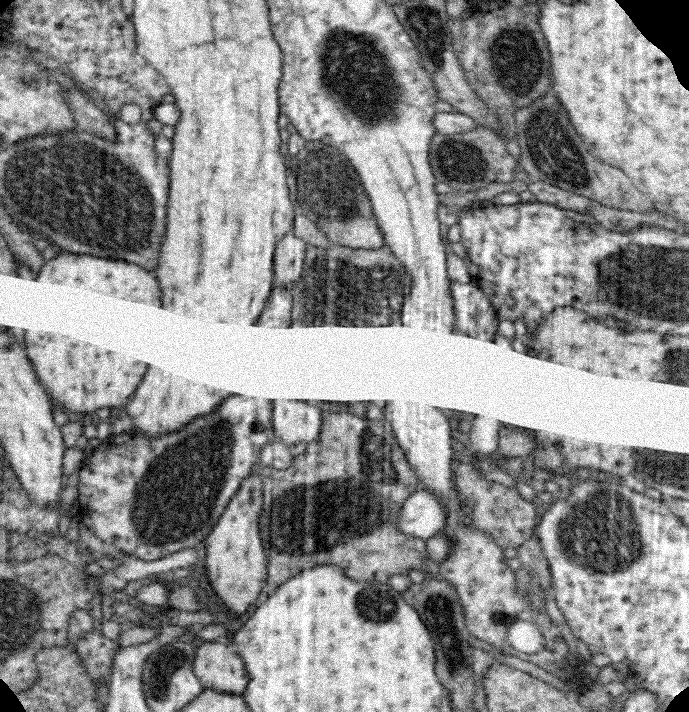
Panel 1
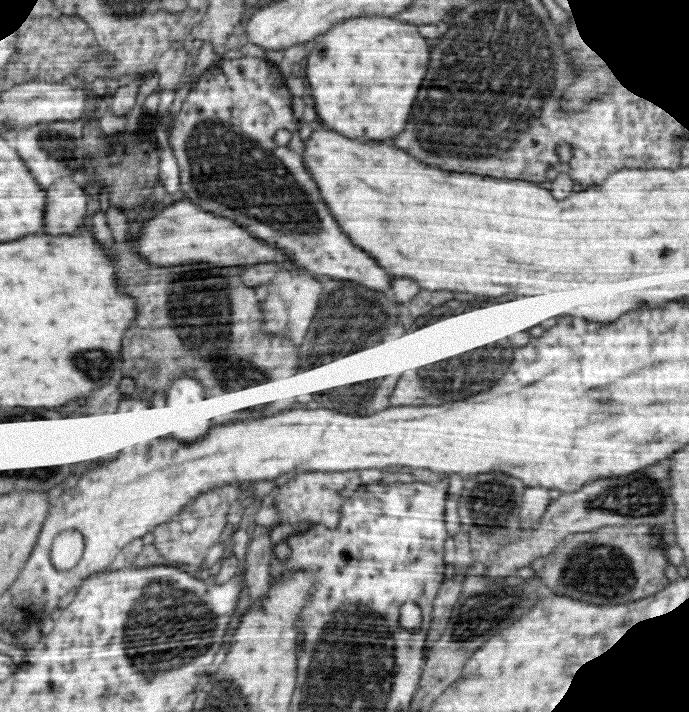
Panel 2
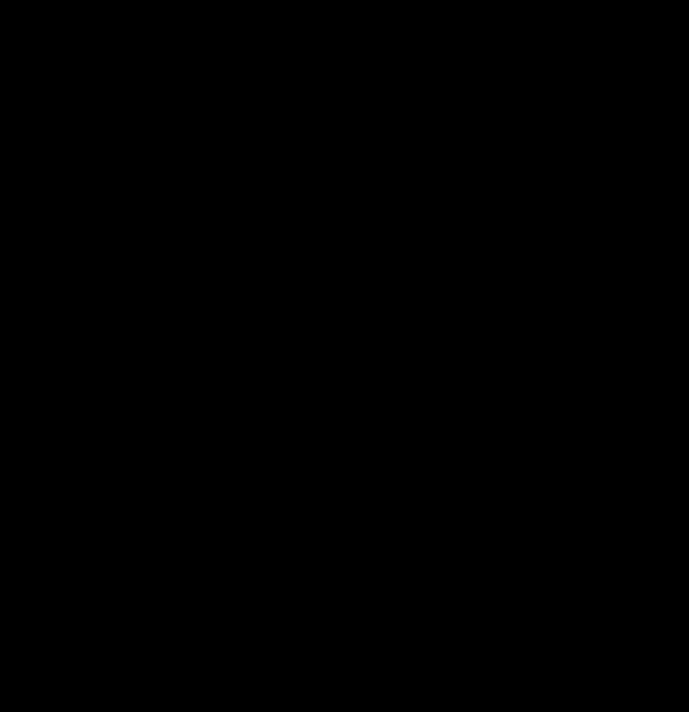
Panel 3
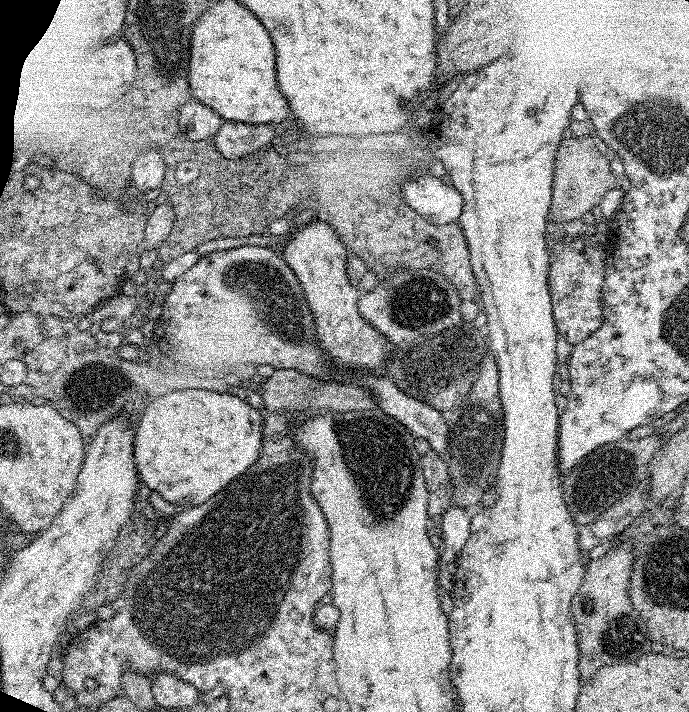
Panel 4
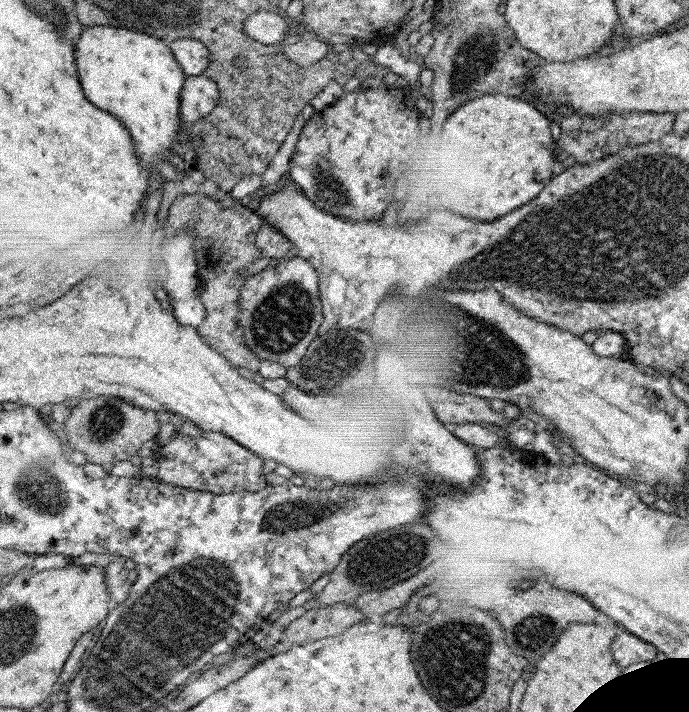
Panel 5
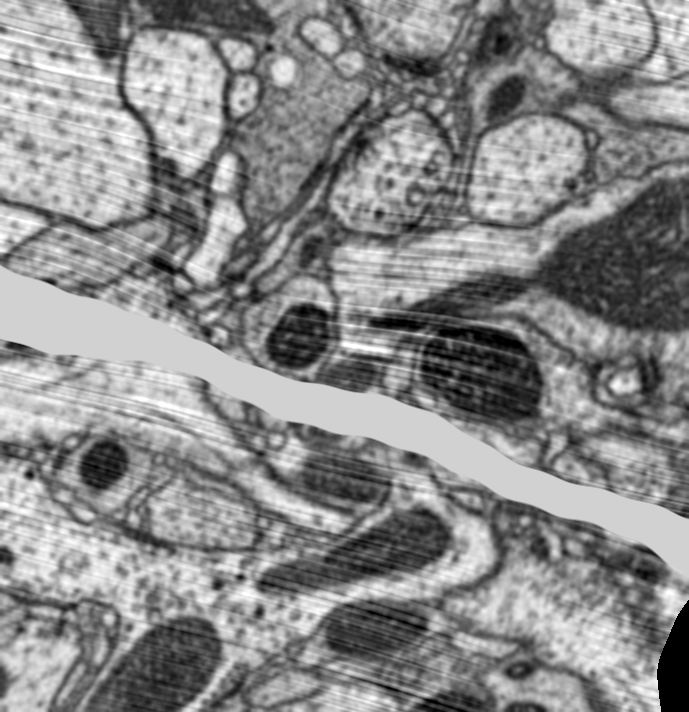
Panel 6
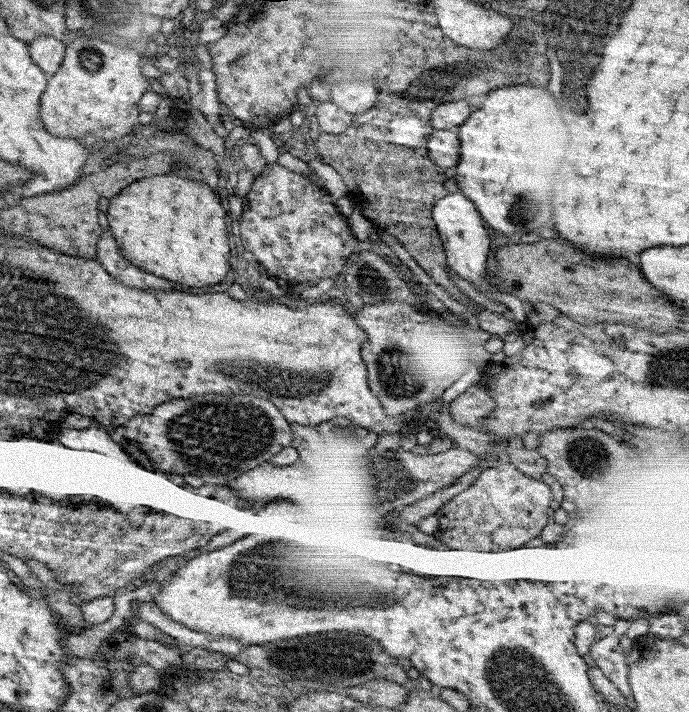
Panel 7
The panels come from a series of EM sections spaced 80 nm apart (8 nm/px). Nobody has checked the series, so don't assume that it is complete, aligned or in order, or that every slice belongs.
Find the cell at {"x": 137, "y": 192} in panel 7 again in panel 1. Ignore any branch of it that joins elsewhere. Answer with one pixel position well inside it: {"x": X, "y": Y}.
{"x": 87, "y": 357}

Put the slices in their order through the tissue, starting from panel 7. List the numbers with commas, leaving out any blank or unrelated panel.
7, 6, 5, 4, 2, 1

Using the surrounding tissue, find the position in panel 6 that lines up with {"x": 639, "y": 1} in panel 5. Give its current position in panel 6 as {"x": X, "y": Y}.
{"x": 684, "y": 30}

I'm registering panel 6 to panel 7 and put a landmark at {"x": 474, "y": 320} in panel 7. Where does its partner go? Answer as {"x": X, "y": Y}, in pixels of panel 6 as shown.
{"x": 219, "y": 291}

